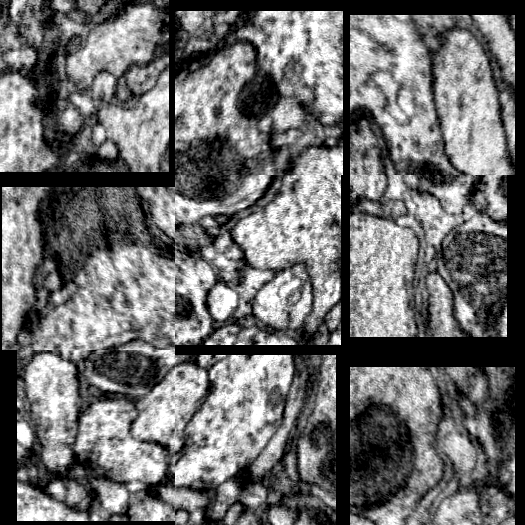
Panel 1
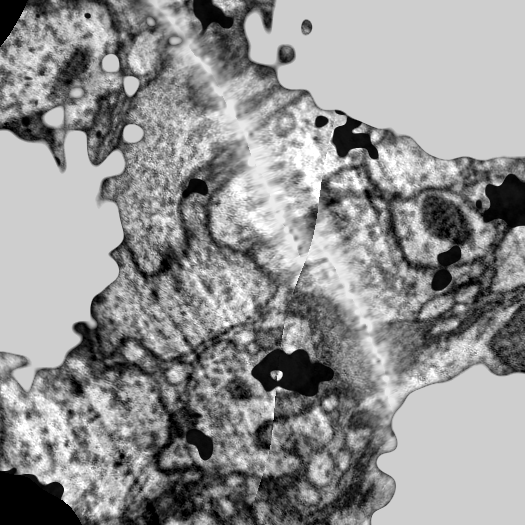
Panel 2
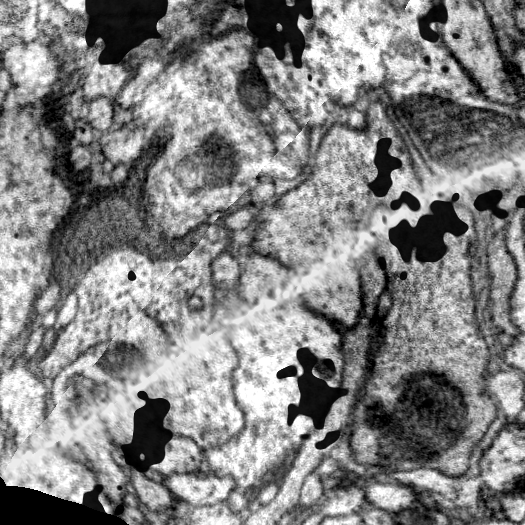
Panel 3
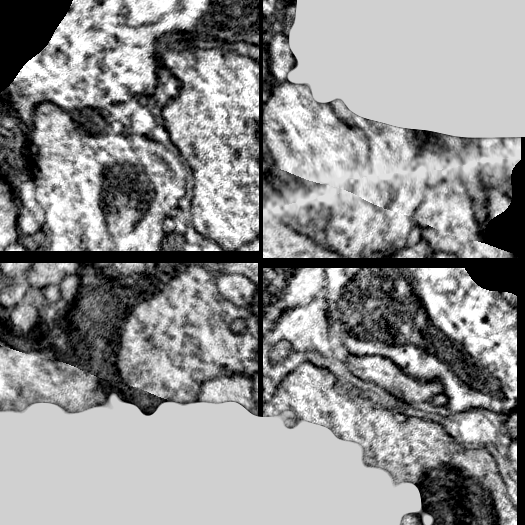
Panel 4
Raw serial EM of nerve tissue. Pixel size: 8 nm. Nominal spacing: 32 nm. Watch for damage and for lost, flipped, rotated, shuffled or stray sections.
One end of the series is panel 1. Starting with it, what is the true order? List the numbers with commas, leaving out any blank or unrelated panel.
1, 4, 3, 2

